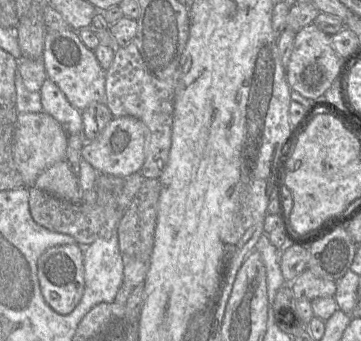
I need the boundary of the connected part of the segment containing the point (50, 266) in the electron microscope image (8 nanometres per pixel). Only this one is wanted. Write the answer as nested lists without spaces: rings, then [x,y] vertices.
[[[68,244],[48,248],[38,259],[37,275],[49,307],[61,315],[69,314],[78,305],[84,292],[83,247]]]

